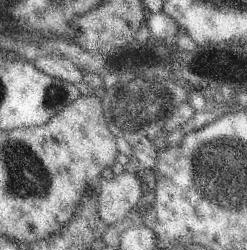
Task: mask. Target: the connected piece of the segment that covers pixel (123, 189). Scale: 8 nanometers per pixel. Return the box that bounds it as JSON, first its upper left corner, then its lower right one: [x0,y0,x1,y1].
[98,172,142,226]

